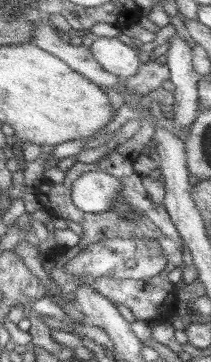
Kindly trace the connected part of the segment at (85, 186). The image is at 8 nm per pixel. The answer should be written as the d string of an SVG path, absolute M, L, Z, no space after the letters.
M90 171L80 175L71 186L72 202L85 213L103 213L114 207L122 183L105 172Z

